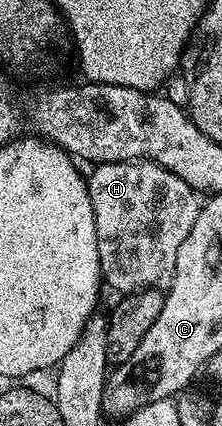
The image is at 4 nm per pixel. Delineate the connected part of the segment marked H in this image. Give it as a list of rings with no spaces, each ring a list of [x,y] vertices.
[[[109,161],[94,165],[88,173],[89,198],[96,219],[97,255],[100,259],[105,286],[120,295],[144,289],[166,289],[175,275],[179,248],[194,226],[201,208],[197,192],[184,179],[172,175],[153,161]]]

